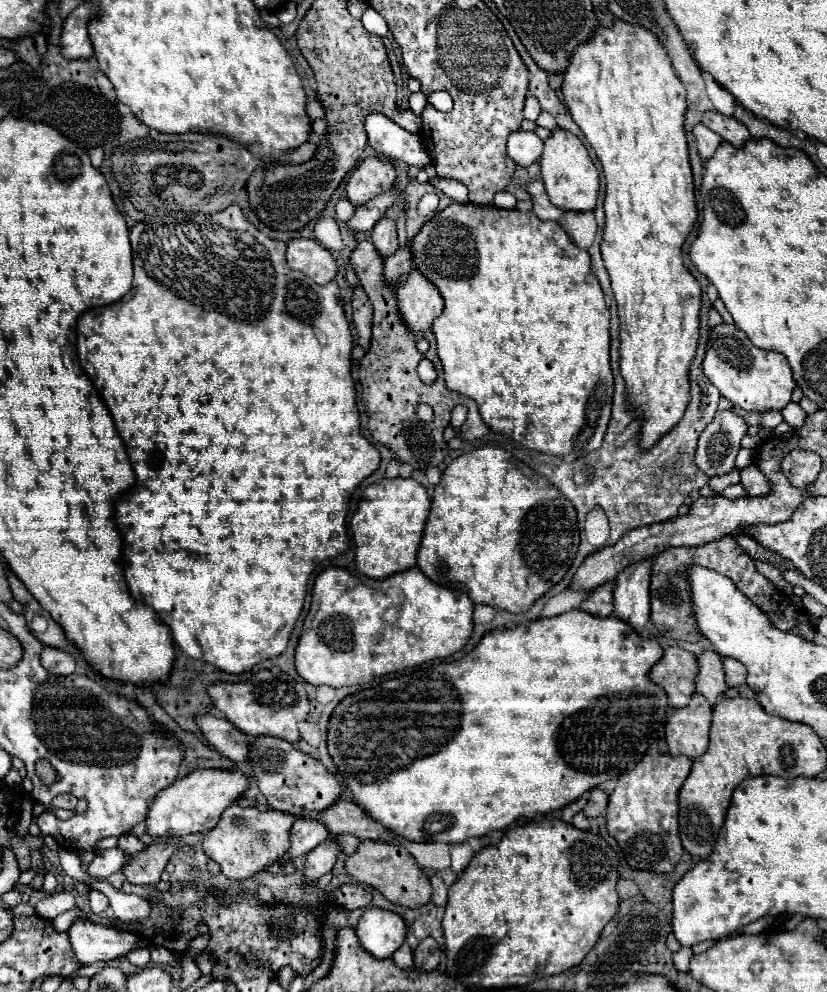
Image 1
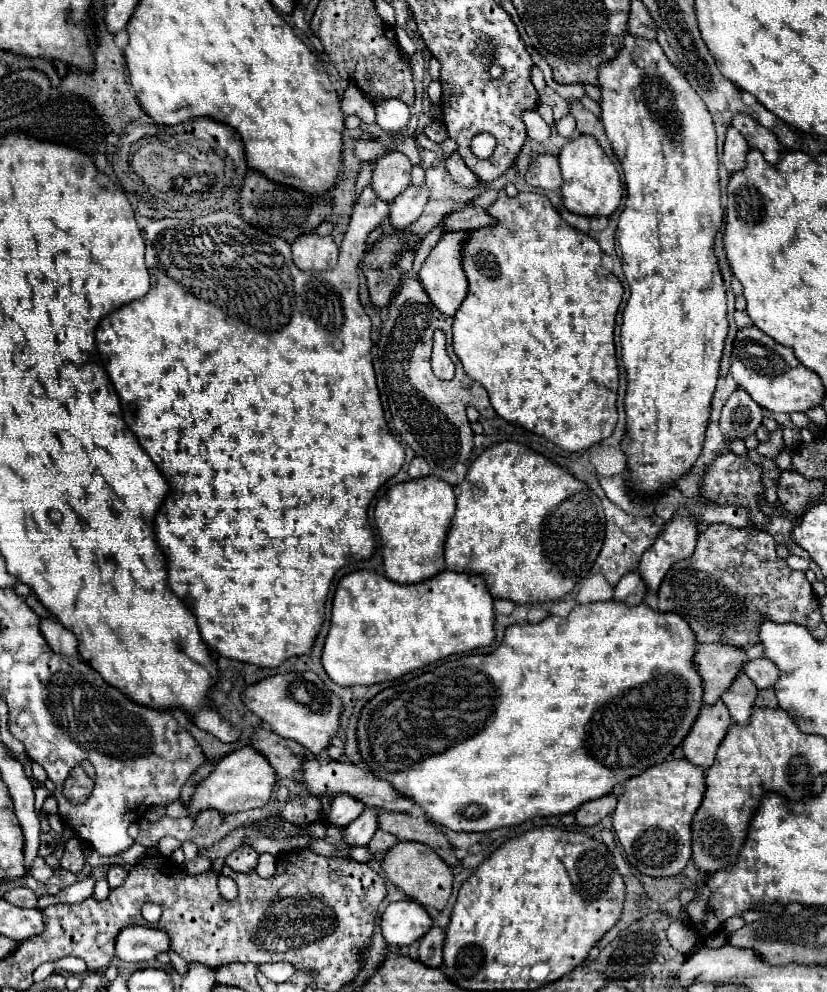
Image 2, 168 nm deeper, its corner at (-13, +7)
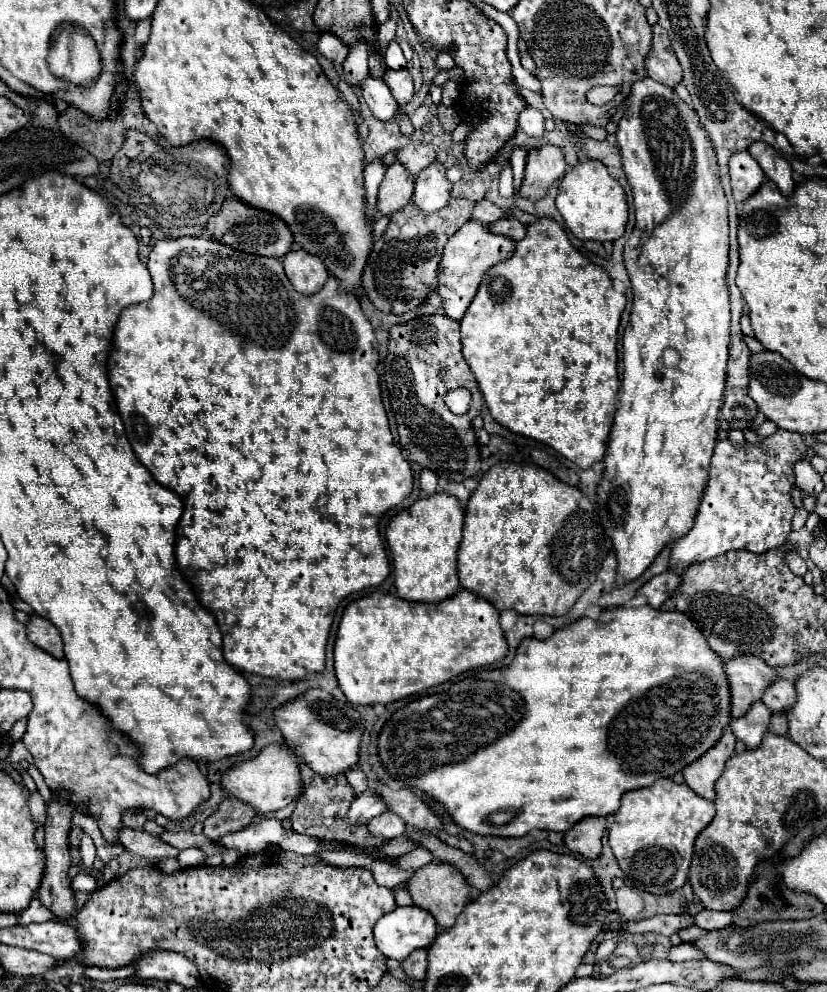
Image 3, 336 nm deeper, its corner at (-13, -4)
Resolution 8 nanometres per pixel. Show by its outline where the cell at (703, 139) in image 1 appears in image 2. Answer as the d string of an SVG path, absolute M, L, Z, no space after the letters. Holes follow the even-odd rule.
M733 126L727 130L727 138L725 138L725 148L723 148L723 164L729 170L729 174L739 172L745 168L745 156L749 152L749 144L747 140L741 136L741 132L737 132Z

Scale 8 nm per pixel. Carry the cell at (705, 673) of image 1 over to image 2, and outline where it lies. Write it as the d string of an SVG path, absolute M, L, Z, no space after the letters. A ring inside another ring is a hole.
M741 672L729 686L729 690L723 694L723 702L729 708L729 714L735 724L749 724L755 698L757 698L755 684Z

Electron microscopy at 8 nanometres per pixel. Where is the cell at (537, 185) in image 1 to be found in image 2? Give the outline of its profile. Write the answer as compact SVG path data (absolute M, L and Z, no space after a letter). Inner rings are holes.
M537 154L525 172L525 182L529 186L541 188L541 190L553 190L559 192L561 188L561 168L559 160L553 154Z

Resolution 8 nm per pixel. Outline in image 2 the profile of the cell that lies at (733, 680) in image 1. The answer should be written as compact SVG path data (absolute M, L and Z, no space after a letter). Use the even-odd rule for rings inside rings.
M759 658L759 660L751 660L745 670L743 670L759 690L763 688L773 688L777 682L777 666L769 660L769 658Z

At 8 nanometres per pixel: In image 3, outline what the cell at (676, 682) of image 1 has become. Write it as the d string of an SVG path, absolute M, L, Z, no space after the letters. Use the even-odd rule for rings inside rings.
M739 655L723 661L723 671L729 681L731 691L731 711L729 717L741 717L751 707L753 701L761 699L765 687L777 679L775 671L761 663L755 655Z

